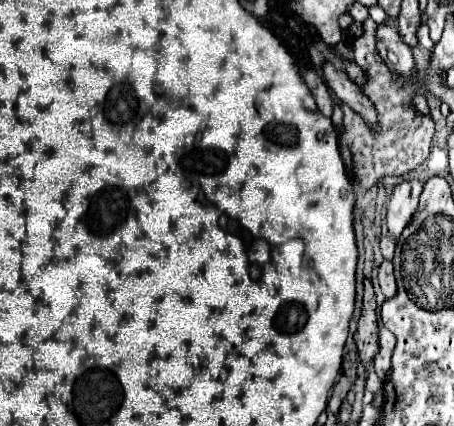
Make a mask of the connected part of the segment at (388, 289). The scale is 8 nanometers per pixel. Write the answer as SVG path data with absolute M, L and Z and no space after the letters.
M384 260L378 268L378 282L380 282L380 290L386 298L392 298L396 294L396 280L394 280L394 274L392 274L392 262L390 260Z

